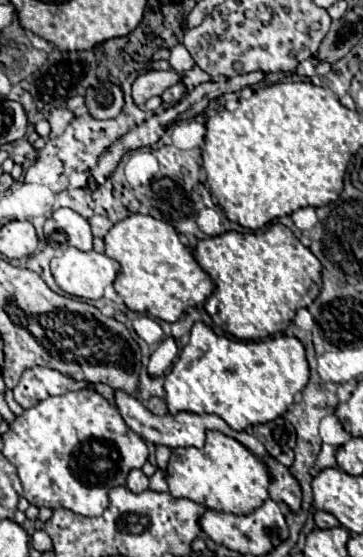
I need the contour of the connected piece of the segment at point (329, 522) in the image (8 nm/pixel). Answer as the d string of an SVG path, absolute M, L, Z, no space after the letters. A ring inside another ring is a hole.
M316 510L314 522L316 522L318 528L336 528L336 526L340 526L340 522L332 514L328 514L324 510Z

